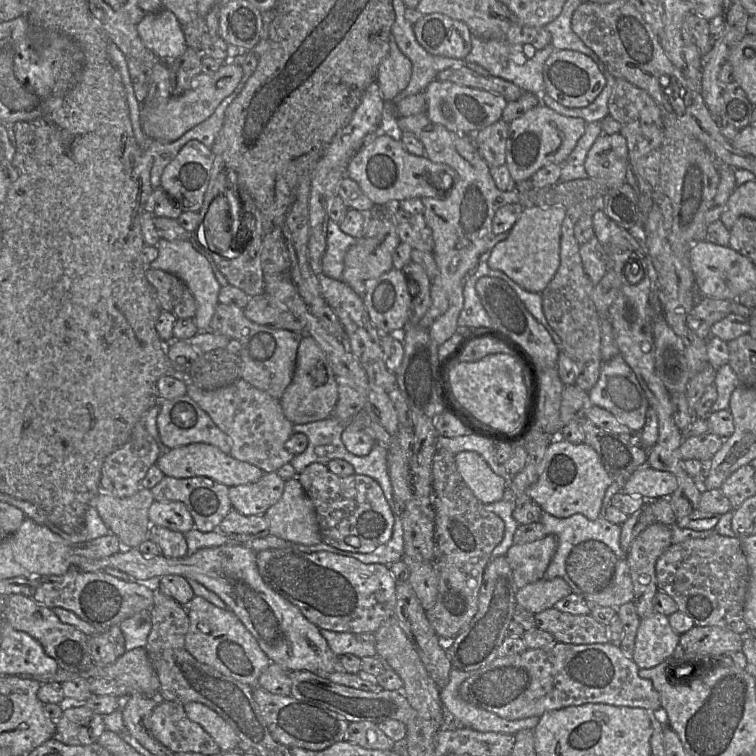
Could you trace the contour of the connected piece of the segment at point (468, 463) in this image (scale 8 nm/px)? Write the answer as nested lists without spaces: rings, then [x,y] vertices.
[[[462,451],[455,454],[454,459],[463,481],[483,505],[502,499],[506,481],[496,475],[478,453]]]

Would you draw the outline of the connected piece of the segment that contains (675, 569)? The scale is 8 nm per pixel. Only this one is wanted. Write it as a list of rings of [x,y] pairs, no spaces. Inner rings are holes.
[[[715,533],[714,535],[707,538],[691,538],[686,541],[680,543],[674,543],[670,545],[662,555],[657,559],[655,565],[655,573],[657,580],[658,590],[668,594],[677,604],[678,611],[689,616],[693,619],[696,626],[717,626],[720,628],[731,630],[737,634],[745,636],[749,632],[749,628],[744,620],[744,607],[745,607],[745,599],[746,599],[746,591],[748,587],[749,581],[749,567],[747,564],[746,556],[742,550],[739,539],[736,537],[727,537]]]

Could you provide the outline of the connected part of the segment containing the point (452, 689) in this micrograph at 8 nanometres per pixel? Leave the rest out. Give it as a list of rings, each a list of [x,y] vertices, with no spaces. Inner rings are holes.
[[[451,669],[447,685],[440,690],[440,700],[446,714],[450,715],[465,728],[471,728],[480,732],[514,735],[524,729],[535,729],[539,723],[539,717],[533,716],[520,720],[507,720],[462,700],[459,696],[459,687],[469,676],[470,673],[468,672]]]

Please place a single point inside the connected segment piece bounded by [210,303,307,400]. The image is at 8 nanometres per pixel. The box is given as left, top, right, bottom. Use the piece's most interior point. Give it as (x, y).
(268, 357)

